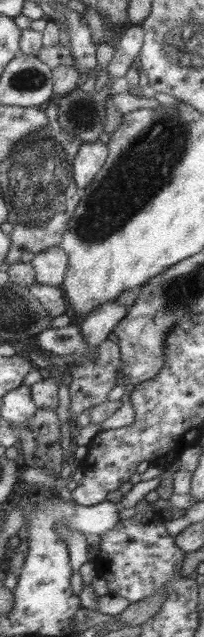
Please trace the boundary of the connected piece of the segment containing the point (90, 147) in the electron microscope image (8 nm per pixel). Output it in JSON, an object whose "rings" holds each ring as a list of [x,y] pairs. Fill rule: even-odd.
{"rings":[[[99,140],[83,142],[71,164],[72,180],[81,191],[102,168],[107,157],[107,146]]]}

